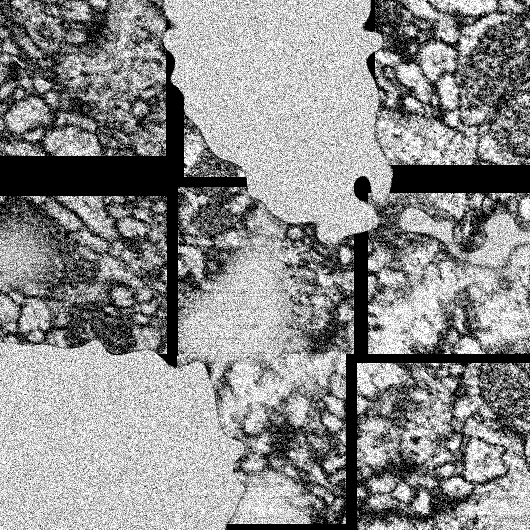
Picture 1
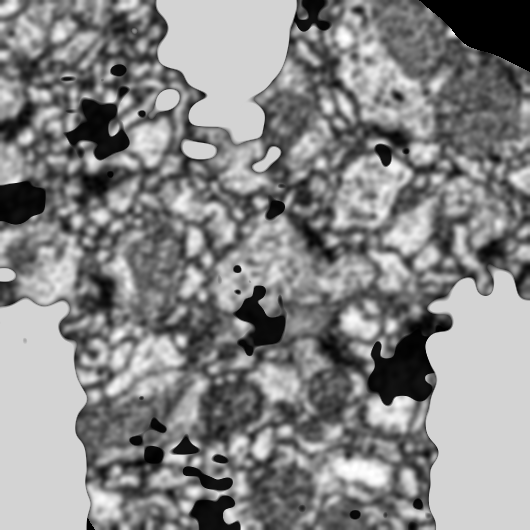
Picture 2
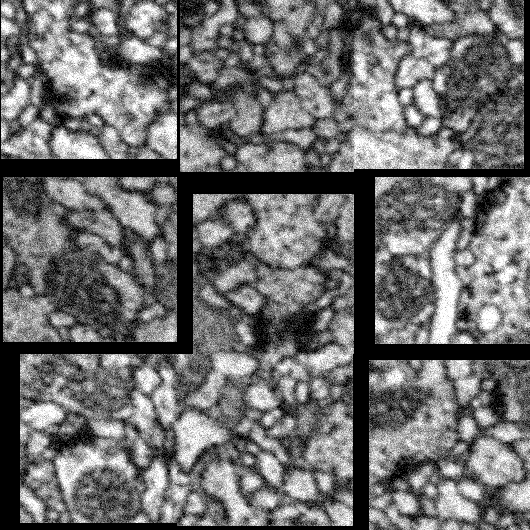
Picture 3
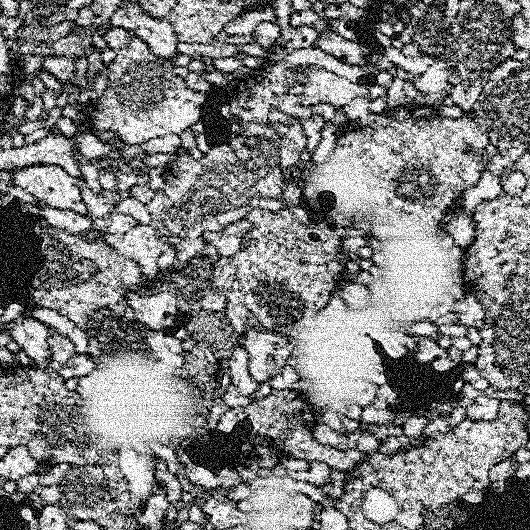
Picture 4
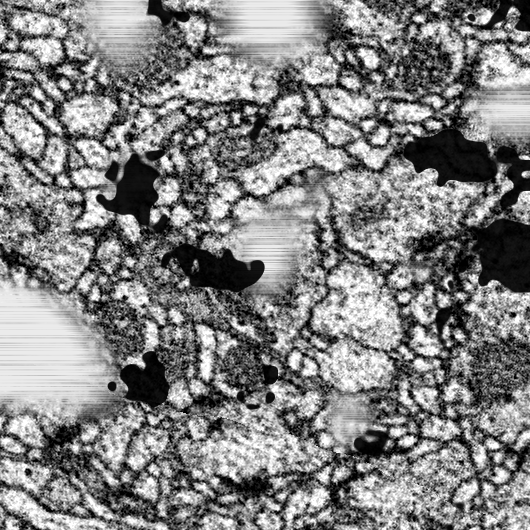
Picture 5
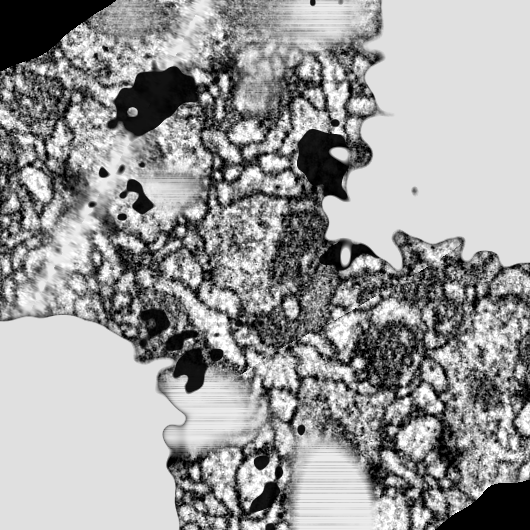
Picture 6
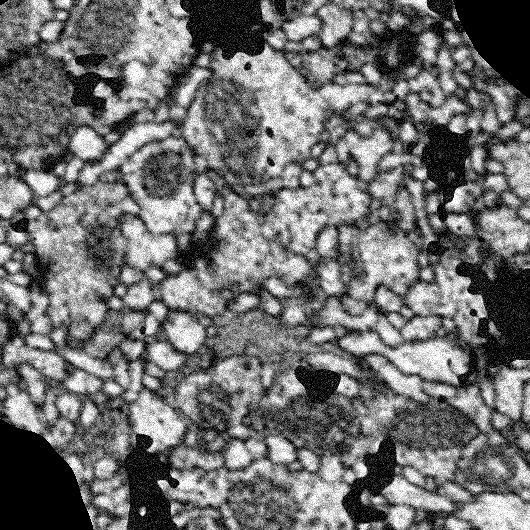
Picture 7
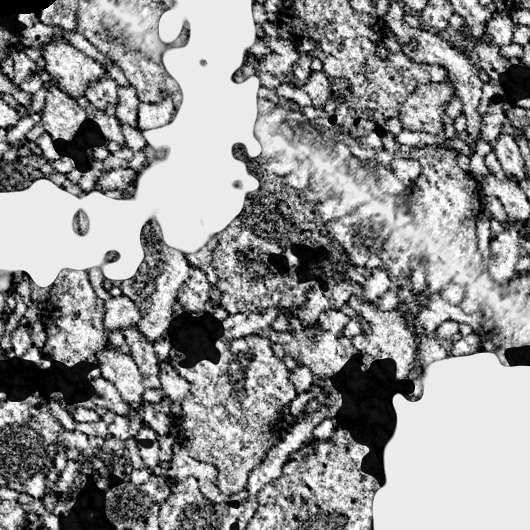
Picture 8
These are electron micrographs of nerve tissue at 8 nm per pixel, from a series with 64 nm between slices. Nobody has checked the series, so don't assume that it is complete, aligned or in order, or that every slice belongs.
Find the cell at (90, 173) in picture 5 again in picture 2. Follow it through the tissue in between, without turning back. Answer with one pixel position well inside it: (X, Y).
(93, 396)

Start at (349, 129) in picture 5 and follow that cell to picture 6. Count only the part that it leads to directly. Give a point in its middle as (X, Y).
(108, 273)

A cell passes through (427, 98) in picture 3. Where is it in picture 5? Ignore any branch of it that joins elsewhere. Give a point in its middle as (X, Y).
(404, 112)

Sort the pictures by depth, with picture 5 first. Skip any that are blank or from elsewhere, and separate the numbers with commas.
5, 8, 6, 4, 2, 1, 7, 3

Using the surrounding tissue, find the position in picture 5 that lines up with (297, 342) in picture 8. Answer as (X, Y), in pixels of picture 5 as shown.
(356, 281)

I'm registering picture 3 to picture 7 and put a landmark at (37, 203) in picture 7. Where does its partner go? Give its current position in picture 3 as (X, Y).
(468, 431)

